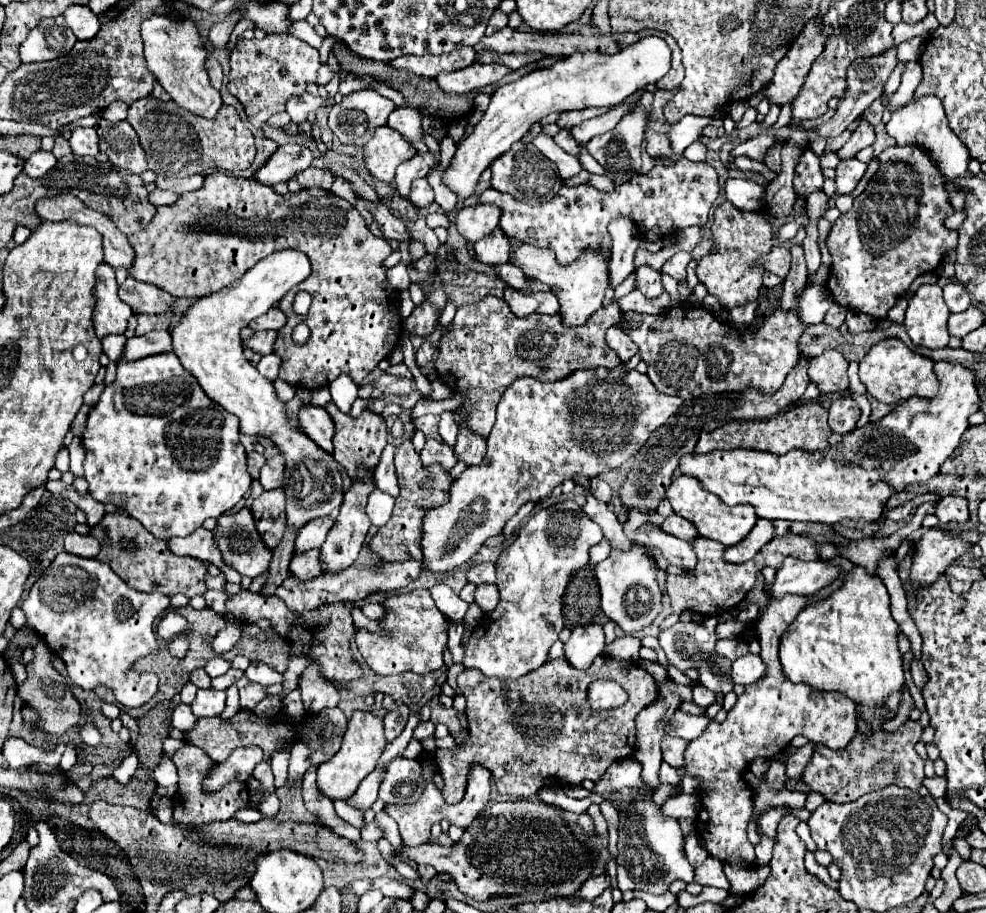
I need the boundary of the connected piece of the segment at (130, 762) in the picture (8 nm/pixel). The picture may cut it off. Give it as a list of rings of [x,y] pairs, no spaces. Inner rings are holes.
[[[131,753],[129,757],[125,757],[123,761],[121,761],[121,765],[113,771],[113,777],[119,781],[119,783],[129,783],[131,781],[131,777],[135,775],[135,771],[137,771],[137,765],[139,765],[139,759],[137,759],[137,755],[135,753]]]

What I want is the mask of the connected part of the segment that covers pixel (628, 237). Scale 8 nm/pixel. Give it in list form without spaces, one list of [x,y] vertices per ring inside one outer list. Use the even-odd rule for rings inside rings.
[[[615,219],[609,225],[609,233],[613,237],[613,255],[609,261],[611,283],[609,289],[615,289],[629,273],[635,271],[633,257],[635,249],[639,247],[639,233],[637,227],[627,219]]]

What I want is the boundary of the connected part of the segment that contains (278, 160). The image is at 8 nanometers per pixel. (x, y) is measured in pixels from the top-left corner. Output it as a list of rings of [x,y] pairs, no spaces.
[[[283,145],[279,147],[269,163],[265,163],[253,179],[257,179],[263,185],[277,185],[277,183],[289,183],[293,177],[297,177],[301,171],[309,169],[313,163],[311,151],[301,145]]]

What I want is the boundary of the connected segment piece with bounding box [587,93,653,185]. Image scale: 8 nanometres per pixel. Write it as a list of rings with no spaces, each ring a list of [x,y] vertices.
[[[643,93],[635,111],[629,113],[627,117],[623,117],[613,131],[597,135],[587,143],[587,151],[603,165],[603,169],[607,171],[607,177],[617,185],[631,181],[641,171],[641,143],[645,139],[647,115],[651,111],[651,103],[653,103],[653,93]]]

